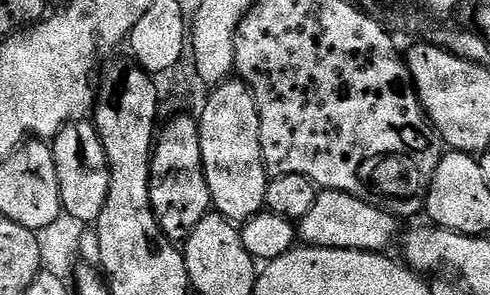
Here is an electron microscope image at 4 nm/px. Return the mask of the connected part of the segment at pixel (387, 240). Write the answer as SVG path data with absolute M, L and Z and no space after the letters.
M321 191L310 214L298 222L298 236L305 245L313 248L353 248L359 252L383 253L396 240L401 221L391 212L375 208L345 192Z

